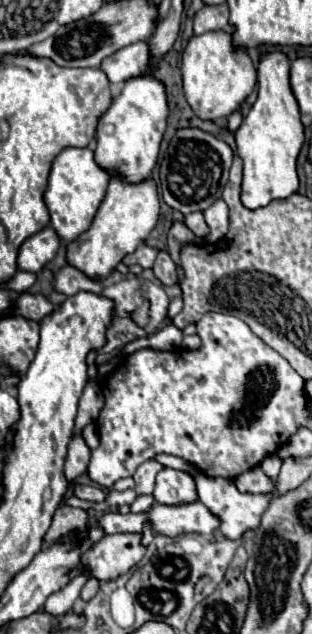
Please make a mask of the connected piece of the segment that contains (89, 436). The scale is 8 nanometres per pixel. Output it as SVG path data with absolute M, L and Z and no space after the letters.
M94 424L87 425L82 431L82 436L91 450L99 446L99 435Z

